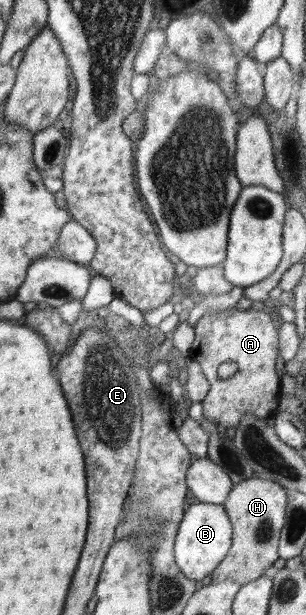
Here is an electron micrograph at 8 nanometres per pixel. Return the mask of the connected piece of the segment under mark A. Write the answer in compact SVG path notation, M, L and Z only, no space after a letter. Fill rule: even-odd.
M238 308L216 309L213 312L205 313L196 322L194 329L195 338L192 344L191 357L201 365L202 371L211 385L208 395L201 401L203 416L216 423L222 430L235 427L247 413L264 420L274 416L282 394L281 379L276 374L275 368L279 353L279 332L270 318L270 314L264 310L257 311L253 308L244 311ZM224 361L235 361L239 370L232 377L220 379L216 370Z

